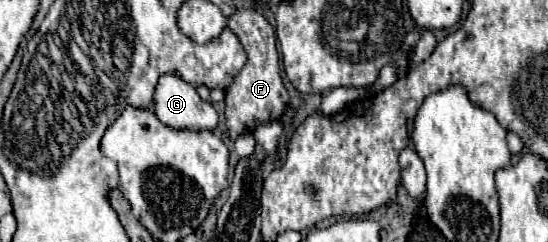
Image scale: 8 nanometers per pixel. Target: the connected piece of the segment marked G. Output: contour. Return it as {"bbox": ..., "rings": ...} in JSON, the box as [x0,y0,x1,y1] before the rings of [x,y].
{"bbox":[154,74,218,130],"rings":[[[174,74],[162,76],[154,94],[154,114],[162,124],[176,130],[212,130],[218,124],[218,114],[210,102],[200,100],[194,86]]]}

